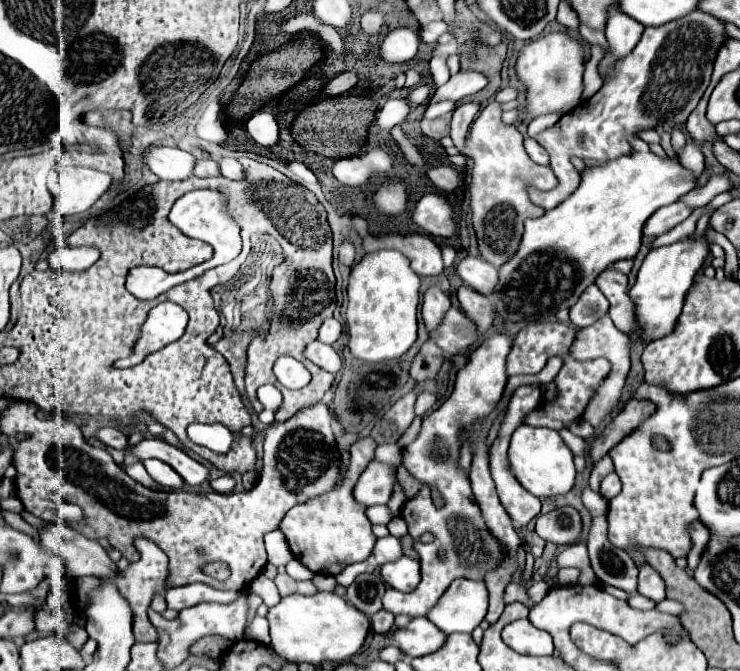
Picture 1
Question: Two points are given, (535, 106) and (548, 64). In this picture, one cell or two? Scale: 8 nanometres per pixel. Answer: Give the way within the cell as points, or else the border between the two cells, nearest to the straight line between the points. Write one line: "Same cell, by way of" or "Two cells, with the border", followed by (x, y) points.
Same cell, by way of (535, 100)

